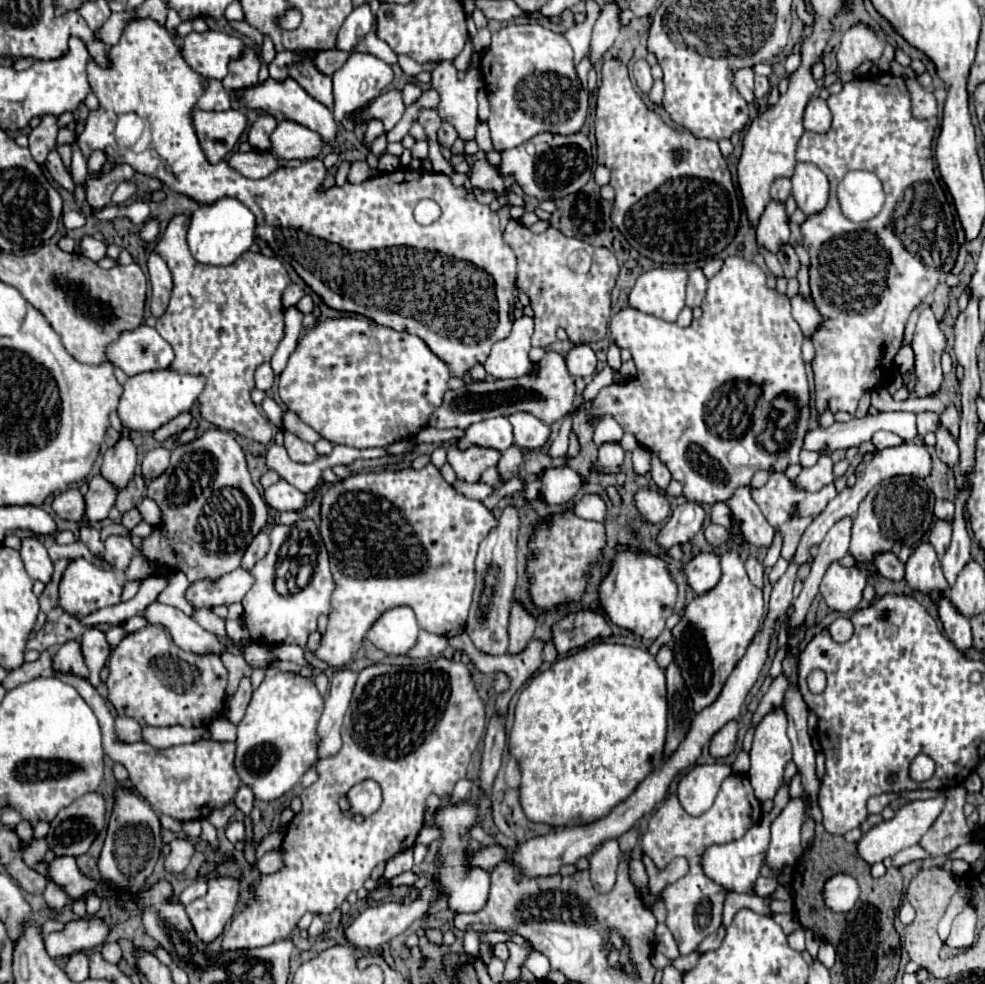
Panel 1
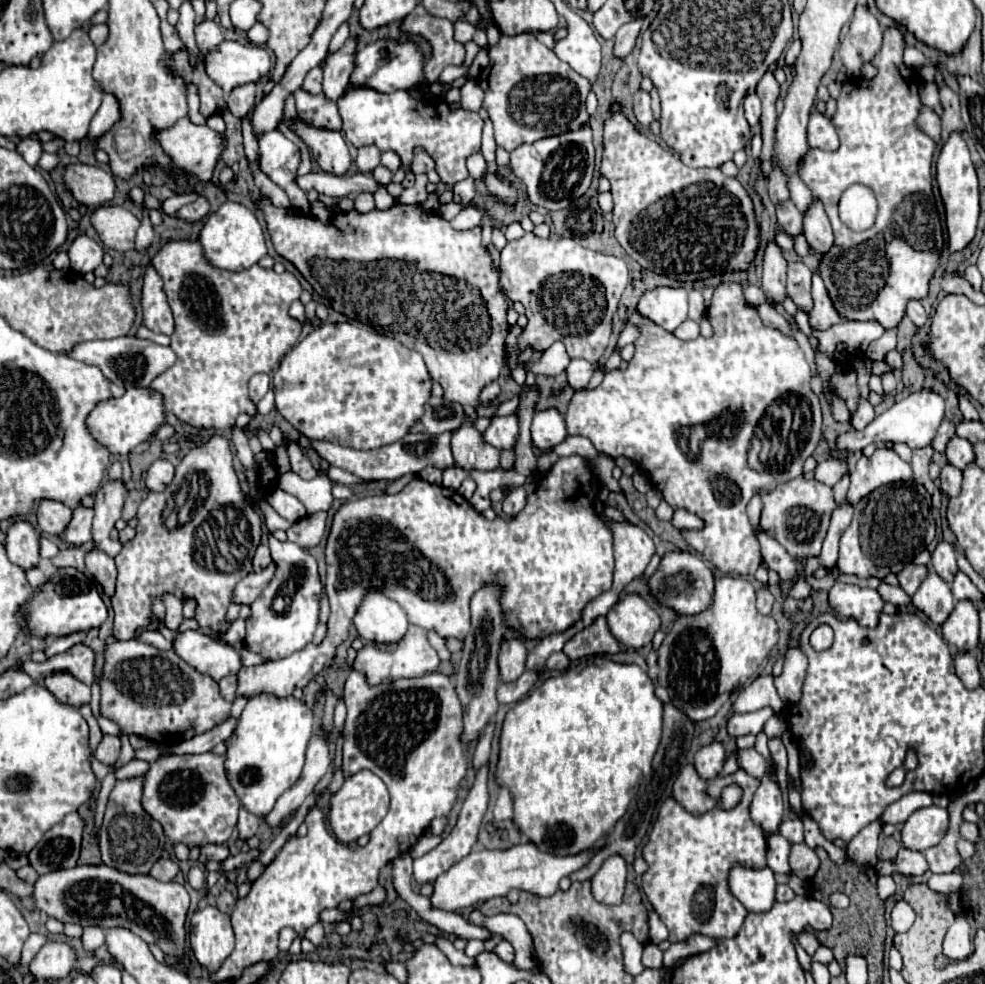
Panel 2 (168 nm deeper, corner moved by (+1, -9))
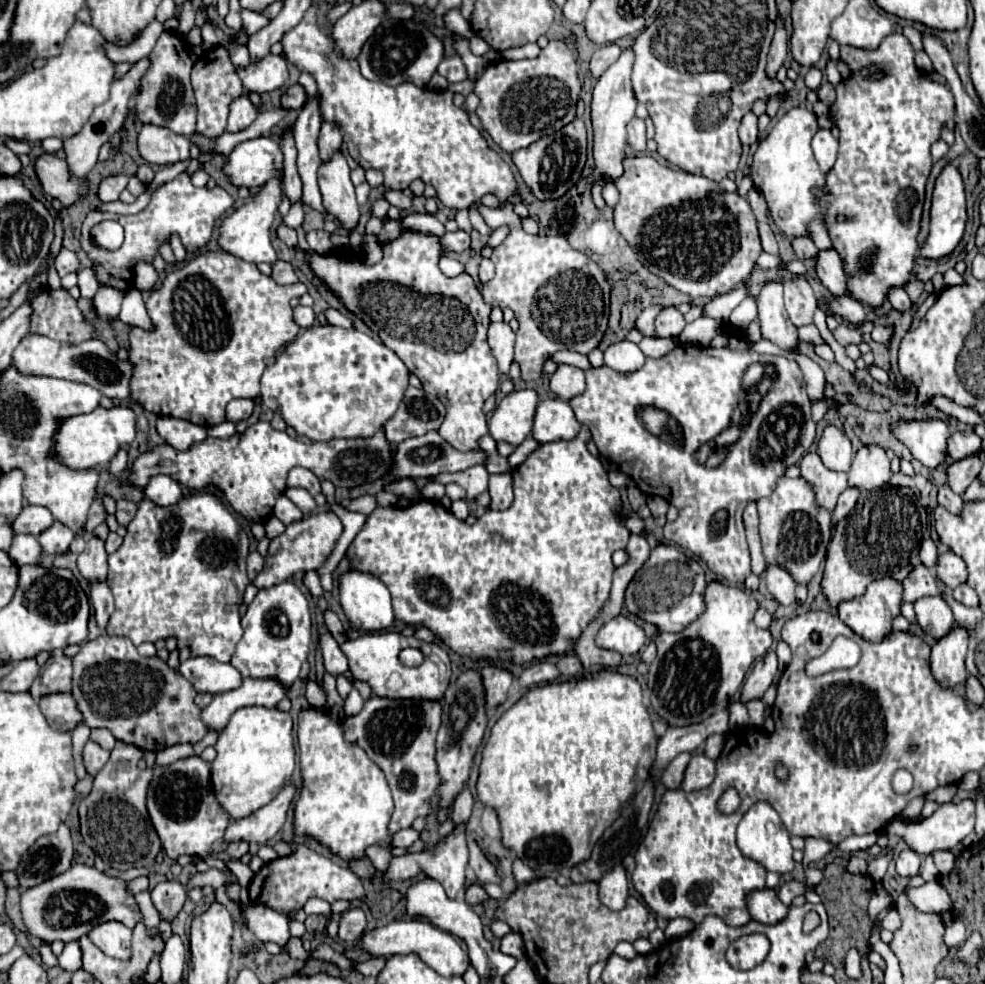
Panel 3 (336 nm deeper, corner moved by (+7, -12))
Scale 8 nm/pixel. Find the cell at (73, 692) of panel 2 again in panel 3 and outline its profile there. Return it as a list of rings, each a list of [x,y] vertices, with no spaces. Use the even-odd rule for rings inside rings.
[[[47,694],[39,700],[39,706],[47,718],[47,722],[51,722],[51,726],[55,726],[55,730],[73,730],[81,720],[81,712],[77,708],[77,700],[71,694]]]

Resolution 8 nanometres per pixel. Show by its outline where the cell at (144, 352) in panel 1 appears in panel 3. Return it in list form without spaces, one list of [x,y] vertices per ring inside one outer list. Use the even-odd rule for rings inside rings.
[[[27,334],[13,354],[15,366],[23,370],[23,374],[47,374],[55,378],[75,378],[77,382],[87,382],[89,386],[95,386],[101,394],[107,394],[109,398],[125,400],[131,396],[131,376],[133,376],[133,364],[129,360],[119,360],[115,352],[109,350],[109,346],[101,340],[87,340],[79,344],[63,344],[51,338],[33,336]]]

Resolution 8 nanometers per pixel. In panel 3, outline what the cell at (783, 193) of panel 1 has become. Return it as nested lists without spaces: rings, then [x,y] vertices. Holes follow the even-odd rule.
[[[797,236],[797,238],[793,238],[793,240],[791,240],[791,246],[793,246],[795,256],[797,256],[799,260],[803,260],[803,258],[815,258],[815,254],[817,254],[815,244],[813,244],[811,238],[807,238],[807,236]]]

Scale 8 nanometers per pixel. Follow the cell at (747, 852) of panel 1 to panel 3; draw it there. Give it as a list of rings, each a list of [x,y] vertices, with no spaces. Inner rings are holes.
[[[751,890],[747,894],[747,910],[753,920],[763,924],[775,924],[787,916],[787,906],[777,898],[775,890]]]

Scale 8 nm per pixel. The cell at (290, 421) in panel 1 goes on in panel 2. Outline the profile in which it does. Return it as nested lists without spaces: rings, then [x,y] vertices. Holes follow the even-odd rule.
[[[445,431],[441,435],[425,435],[425,433],[409,433],[405,439],[399,439],[397,443],[391,443],[389,447],[377,447],[369,451],[355,451],[349,447],[341,447],[329,441],[313,441],[315,451],[321,459],[327,459],[331,465],[341,467],[345,471],[351,471],[363,479],[383,479],[383,481],[395,481],[409,473],[419,473],[425,467],[437,467],[447,469],[455,465],[451,447],[449,447],[451,433]]]

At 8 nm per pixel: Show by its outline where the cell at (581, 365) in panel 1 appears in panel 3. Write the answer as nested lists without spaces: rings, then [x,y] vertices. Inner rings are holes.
[[[569,364],[559,366],[551,376],[551,390],[561,400],[571,400],[575,394],[581,394],[585,390],[585,372]]]

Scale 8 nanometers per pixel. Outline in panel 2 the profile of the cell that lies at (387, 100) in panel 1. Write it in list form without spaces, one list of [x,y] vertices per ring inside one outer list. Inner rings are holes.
[[[349,83],[341,99],[337,99],[337,107],[343,119],[343,133],[357,149],[375,145],[381,153],[395,151],[401,157],[401,167],[411,167],[413,149],[421,147],[433,157],[437,165],[435,171],[449,187],[469,177],[465,167],[467,157],[481,149],[483,119],[479,113],[465,109],[451,111],[449,103],[435,95],[429,95],[427,101],[425,97],[413,97],[409,91],[393,91],[389,95],[373,91],[371,87],[353,87]]]

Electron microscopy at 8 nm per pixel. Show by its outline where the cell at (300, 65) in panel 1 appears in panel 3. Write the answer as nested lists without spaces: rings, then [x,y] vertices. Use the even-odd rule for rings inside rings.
[[[323,122],[321,132],[319,132],[319,140],[317,140],[319,156],[321,158],[329,158],[333,150],[341,148],[341,142],[343,142],[341,130],[335,128],[335,124],[331,124],[331,122]]]

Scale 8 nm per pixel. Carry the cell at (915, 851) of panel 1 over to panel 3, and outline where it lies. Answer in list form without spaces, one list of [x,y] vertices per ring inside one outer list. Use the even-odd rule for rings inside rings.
[[[909,848],[903,850],[897,858],[897,874],[899,876],[915,876],[915,874],[919,874],[919,866],[921,866],[921,856]]]

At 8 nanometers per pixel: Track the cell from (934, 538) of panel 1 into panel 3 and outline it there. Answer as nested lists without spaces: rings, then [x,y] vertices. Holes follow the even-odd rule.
[[[953,552],[941,554],[937,564],[935,564],[935,578],[941,584],[945,584],[949,590],[953,590],[955,586],[959,586],[959,584],[963,584],[967,580],[965,562]]]

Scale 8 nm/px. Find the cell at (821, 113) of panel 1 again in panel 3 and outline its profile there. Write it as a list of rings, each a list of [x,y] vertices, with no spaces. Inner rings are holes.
[[[819,128],[811,140],[811,148],[819,168],[823,170],[823,174],[827,174],[827,170],[831,170],[837,158],[837,138],[831,134],[831,130]]]

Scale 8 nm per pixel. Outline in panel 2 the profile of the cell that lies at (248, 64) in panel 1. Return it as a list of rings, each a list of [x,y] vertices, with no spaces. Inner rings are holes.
[[[249,83],[249,85],[243,85],[243,87],[235,87],[231,93],[229,93],[229,99],[227,99],[227,109],[243,119],[251,109],[255,107],[255,85]]]

